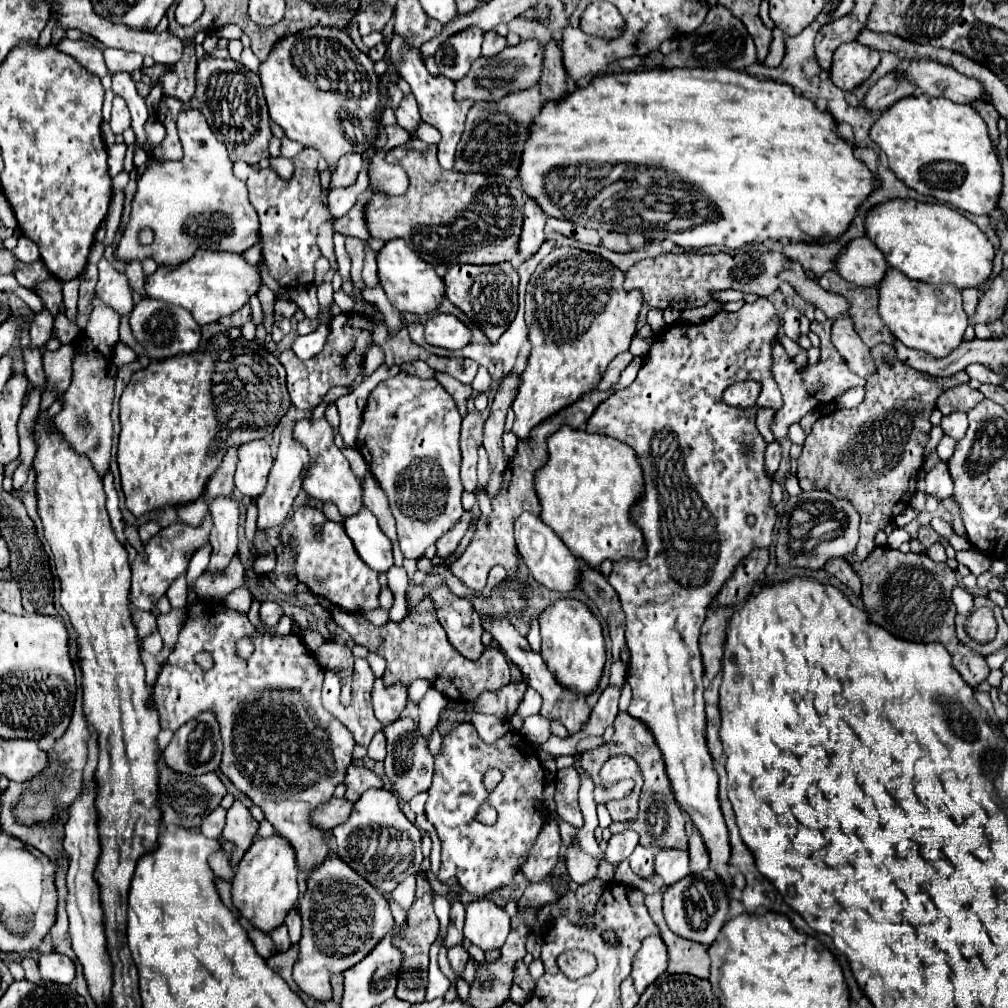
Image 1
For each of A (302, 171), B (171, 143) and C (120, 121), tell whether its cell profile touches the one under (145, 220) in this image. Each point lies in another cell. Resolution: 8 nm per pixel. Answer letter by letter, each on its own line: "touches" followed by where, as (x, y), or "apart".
A: touches (248, 199)
B: touches (171, 160)
C: apart

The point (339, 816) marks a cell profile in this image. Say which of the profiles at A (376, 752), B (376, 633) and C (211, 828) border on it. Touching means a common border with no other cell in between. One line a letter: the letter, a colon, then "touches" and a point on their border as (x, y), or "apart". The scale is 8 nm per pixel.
A: apart
B: apart
C: apart

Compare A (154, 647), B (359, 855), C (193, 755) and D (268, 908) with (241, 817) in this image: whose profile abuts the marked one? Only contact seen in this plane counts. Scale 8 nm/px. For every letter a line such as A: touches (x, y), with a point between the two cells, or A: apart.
A: apart
B: apart
C: apart
D: touches (243, 853)

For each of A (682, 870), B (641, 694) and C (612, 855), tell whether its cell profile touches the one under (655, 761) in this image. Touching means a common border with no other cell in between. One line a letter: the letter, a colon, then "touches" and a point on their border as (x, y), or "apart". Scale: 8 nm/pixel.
A: touches (671, 847)
B: touches (661, 754)
C: touches (638, 835)

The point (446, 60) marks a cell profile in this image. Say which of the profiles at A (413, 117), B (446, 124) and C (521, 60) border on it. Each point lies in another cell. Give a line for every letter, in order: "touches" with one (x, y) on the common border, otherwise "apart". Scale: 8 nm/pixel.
A: apart
B: touches (446, 77)
C: touches (469, 69)

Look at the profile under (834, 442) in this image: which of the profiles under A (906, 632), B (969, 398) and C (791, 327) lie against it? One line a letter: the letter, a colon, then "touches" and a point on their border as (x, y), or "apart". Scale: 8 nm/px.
A: touches (865, 557)
B: touches (948, 389)
C: apart

